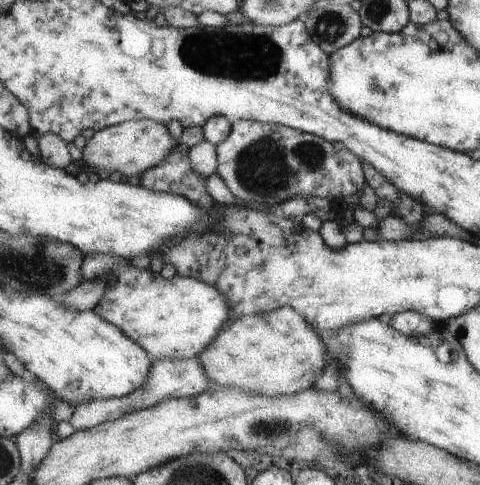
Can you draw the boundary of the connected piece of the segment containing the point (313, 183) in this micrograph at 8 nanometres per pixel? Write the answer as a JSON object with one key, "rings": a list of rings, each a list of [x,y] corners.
{"rings":[[[239,120],[232,126],[231,136],[217,146],[219,167],[216,173],[229,191],[245,203],[255,202],[279,208],[285,200],[293,196],[322,197],[339,201],[355,194],[360,196],[368,184],[364,163],[359,156],[347,148],[337,150],[335,144],[317,135],[283,125],[263,124],[251,120]]]}

